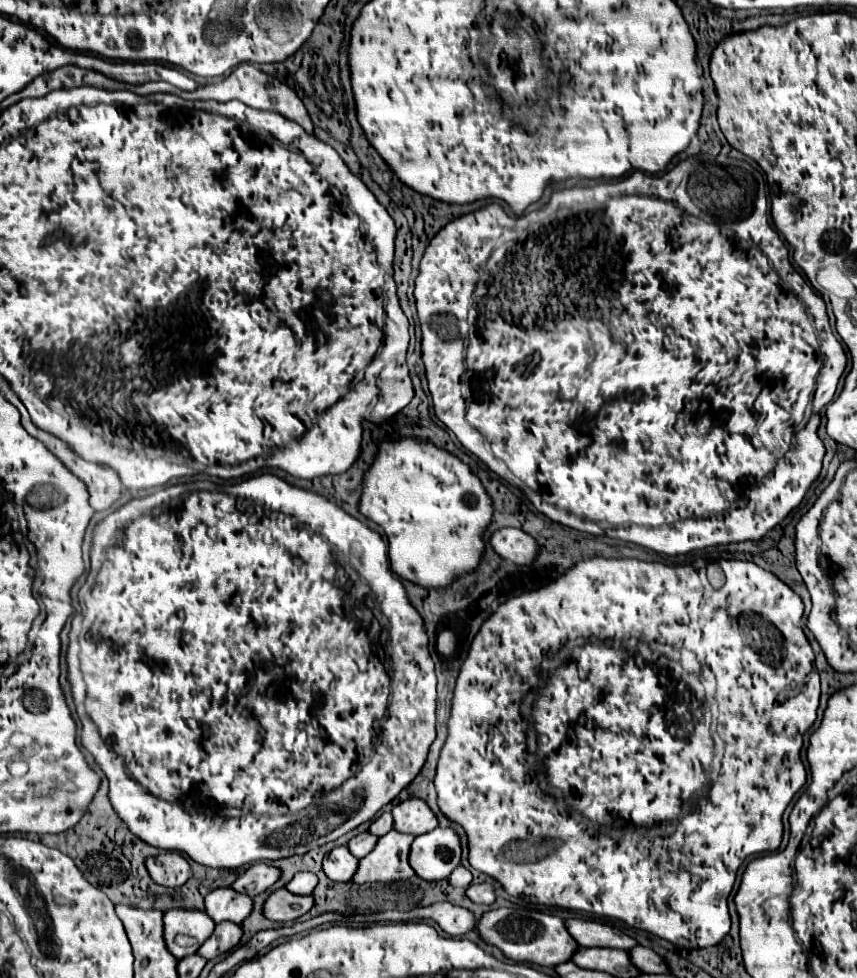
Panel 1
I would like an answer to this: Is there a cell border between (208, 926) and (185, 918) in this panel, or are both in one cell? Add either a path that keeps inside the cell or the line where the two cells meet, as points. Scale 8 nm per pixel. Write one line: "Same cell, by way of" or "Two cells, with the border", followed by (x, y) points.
Same cell, by way of (197, 921)

